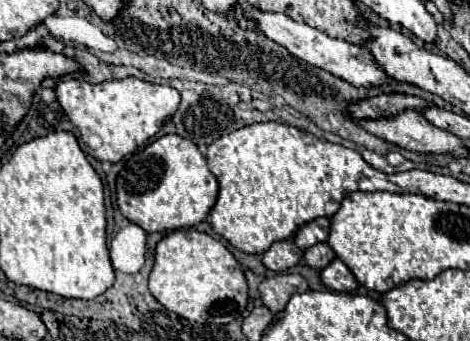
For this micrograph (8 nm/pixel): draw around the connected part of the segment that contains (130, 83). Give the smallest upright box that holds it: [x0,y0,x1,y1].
[56,78,180,162]

